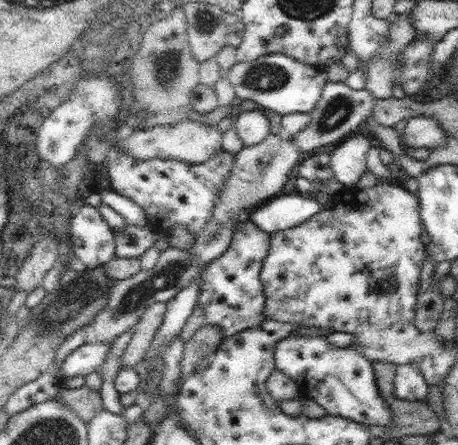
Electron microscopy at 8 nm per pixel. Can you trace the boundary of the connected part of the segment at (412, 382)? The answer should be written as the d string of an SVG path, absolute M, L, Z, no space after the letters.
M416 364L399 365L394 384L394 395L402 400L426 401L430 392L429 384Z

